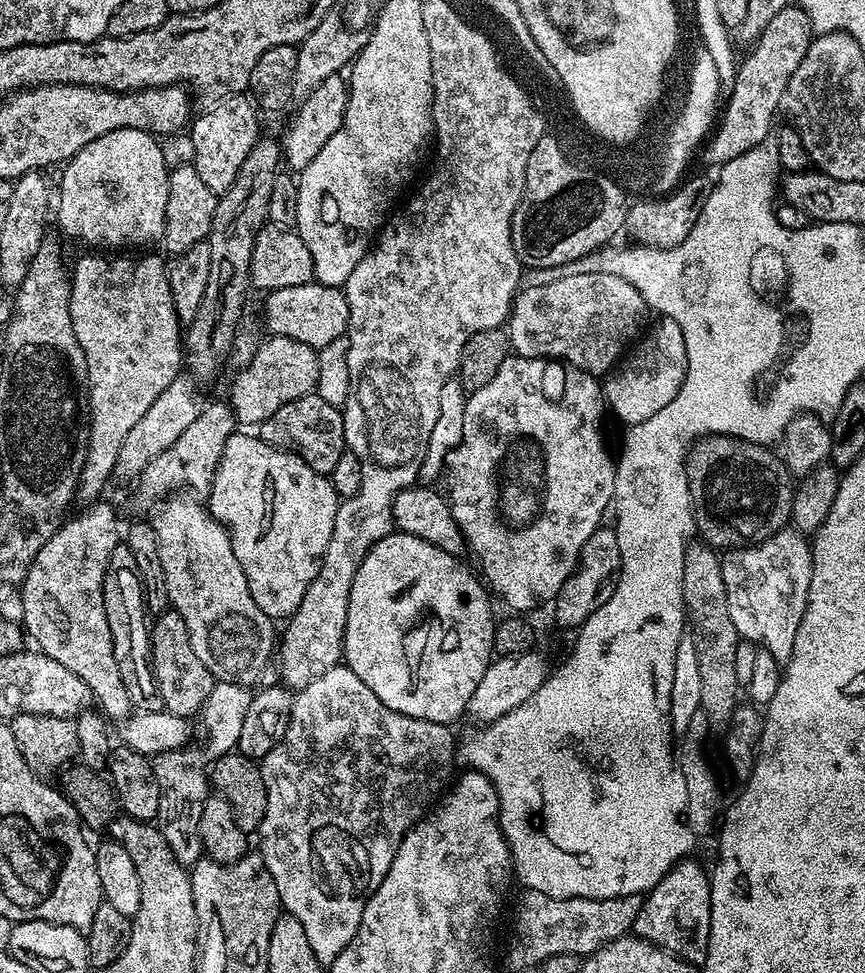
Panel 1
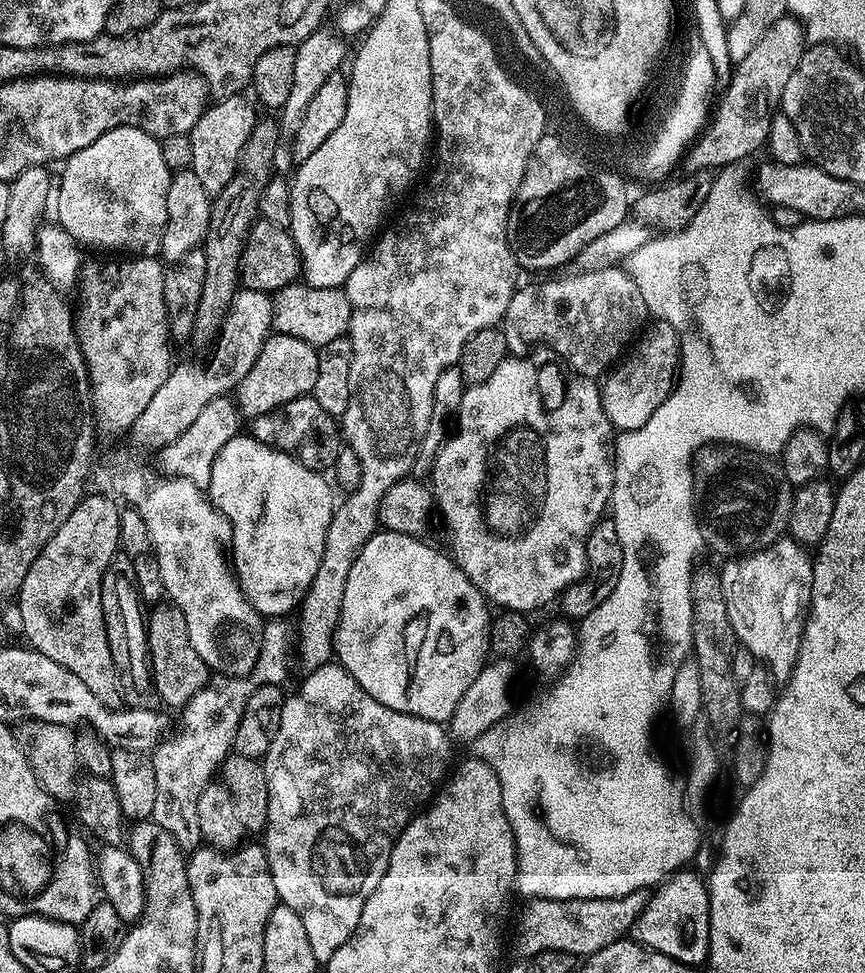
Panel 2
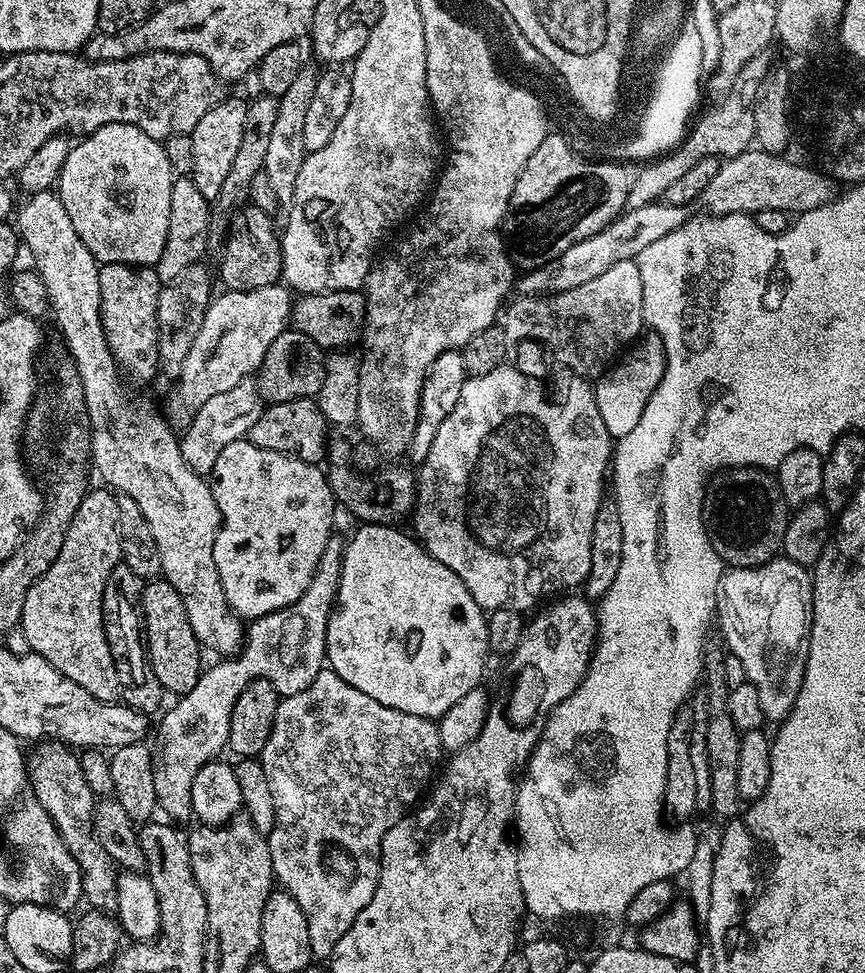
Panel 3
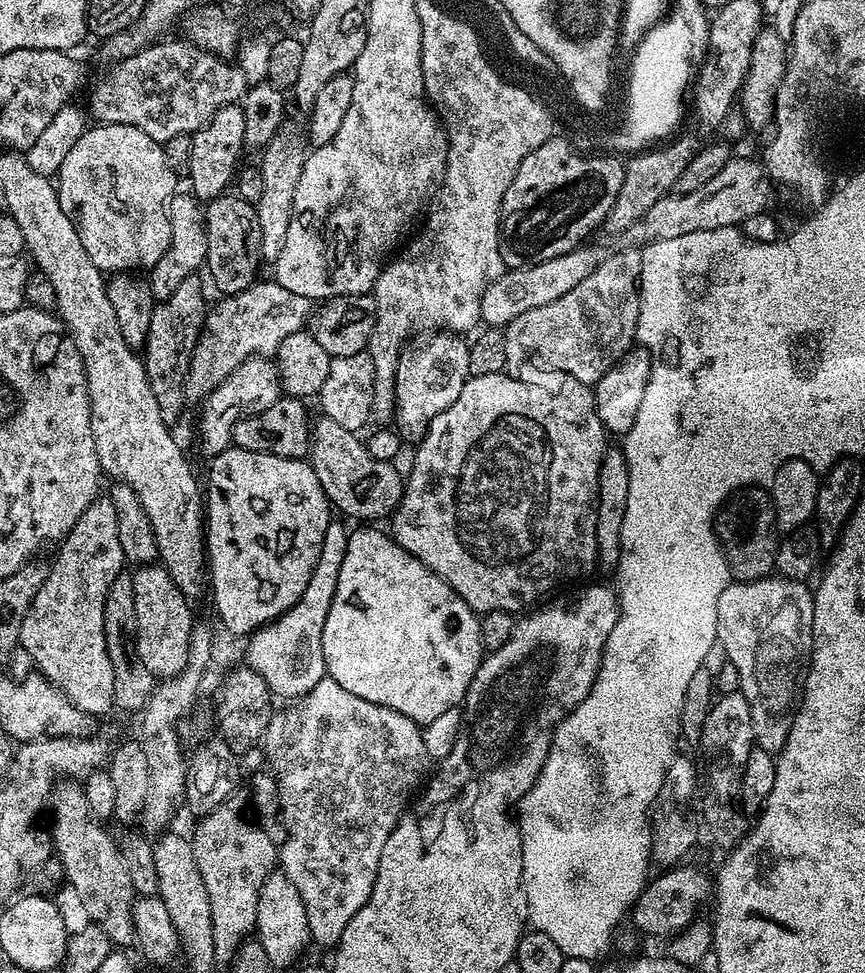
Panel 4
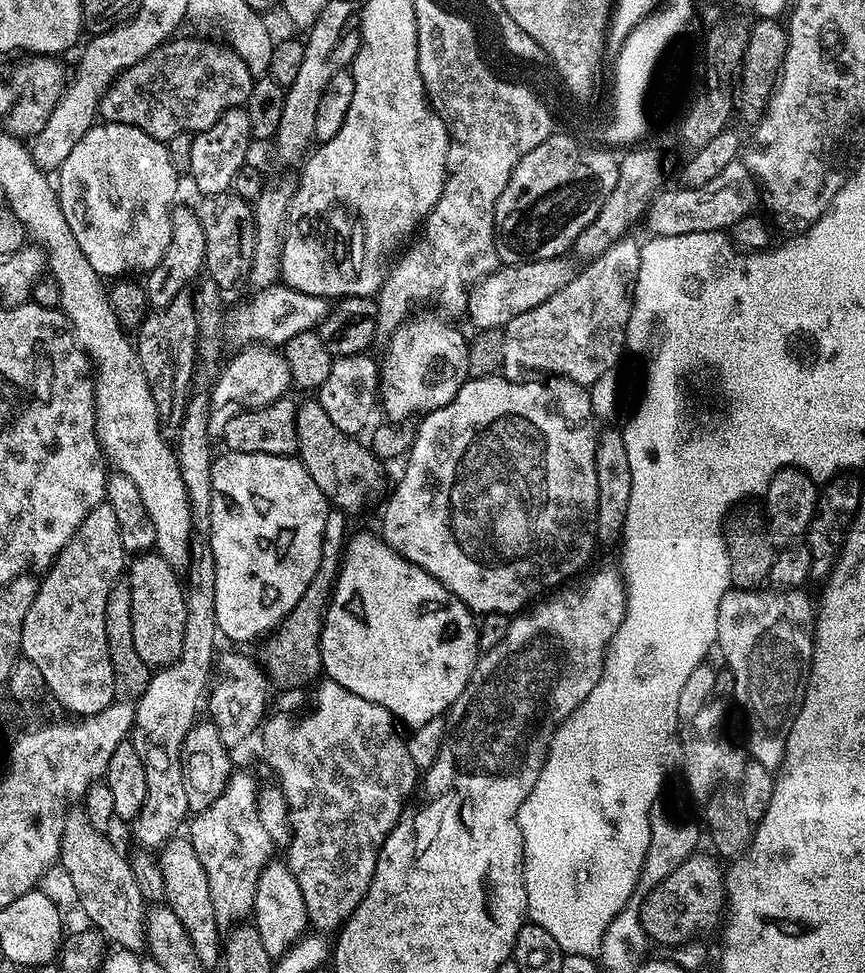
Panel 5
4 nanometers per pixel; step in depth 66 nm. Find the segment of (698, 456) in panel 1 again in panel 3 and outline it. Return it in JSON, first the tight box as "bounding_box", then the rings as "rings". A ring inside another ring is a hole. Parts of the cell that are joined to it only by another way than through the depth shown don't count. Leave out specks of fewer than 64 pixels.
{"bounding_box":[704,466,790,568],"rings":[[[745,466],[735,469],[731,476],[732,484],[711,485],[706,496],[704,529],[708,532],[710,546],[714,546],[714,550],[728,568],[757,568],[781,555],[790,509],[784,500],[780,484],[771,471]]]}

